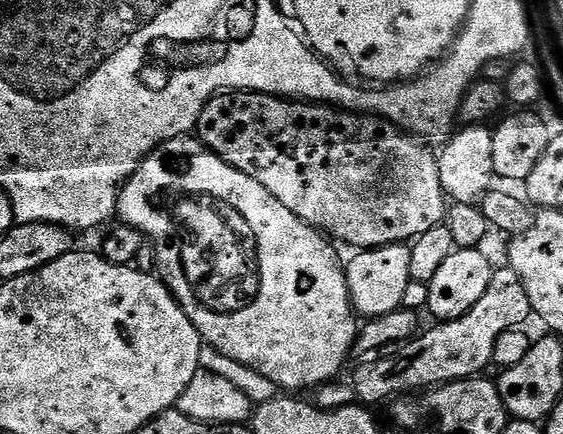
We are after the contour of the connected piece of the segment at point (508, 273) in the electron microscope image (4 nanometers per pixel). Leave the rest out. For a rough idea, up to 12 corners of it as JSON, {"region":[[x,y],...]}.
{"region":[[496,268],[468,313],[394,357],[364,360],[356,398],[478,377],[505,331],[532,320],[517,271]]}

